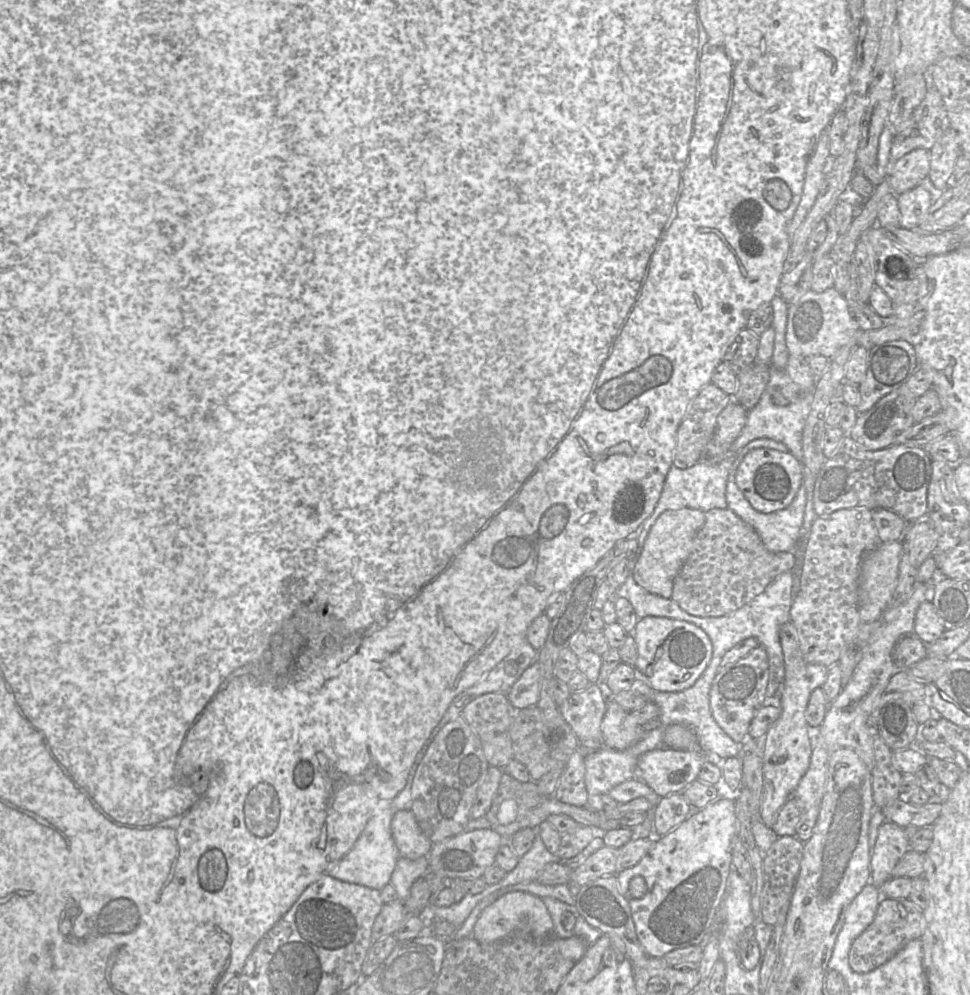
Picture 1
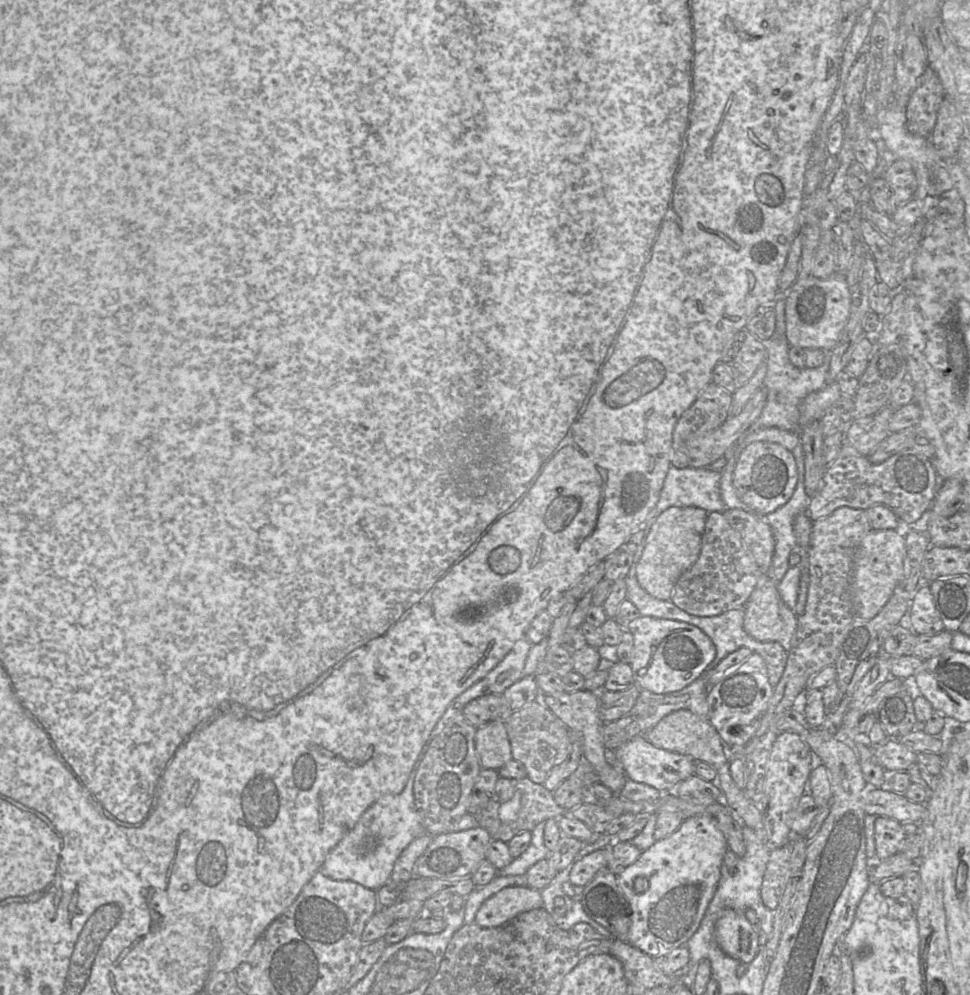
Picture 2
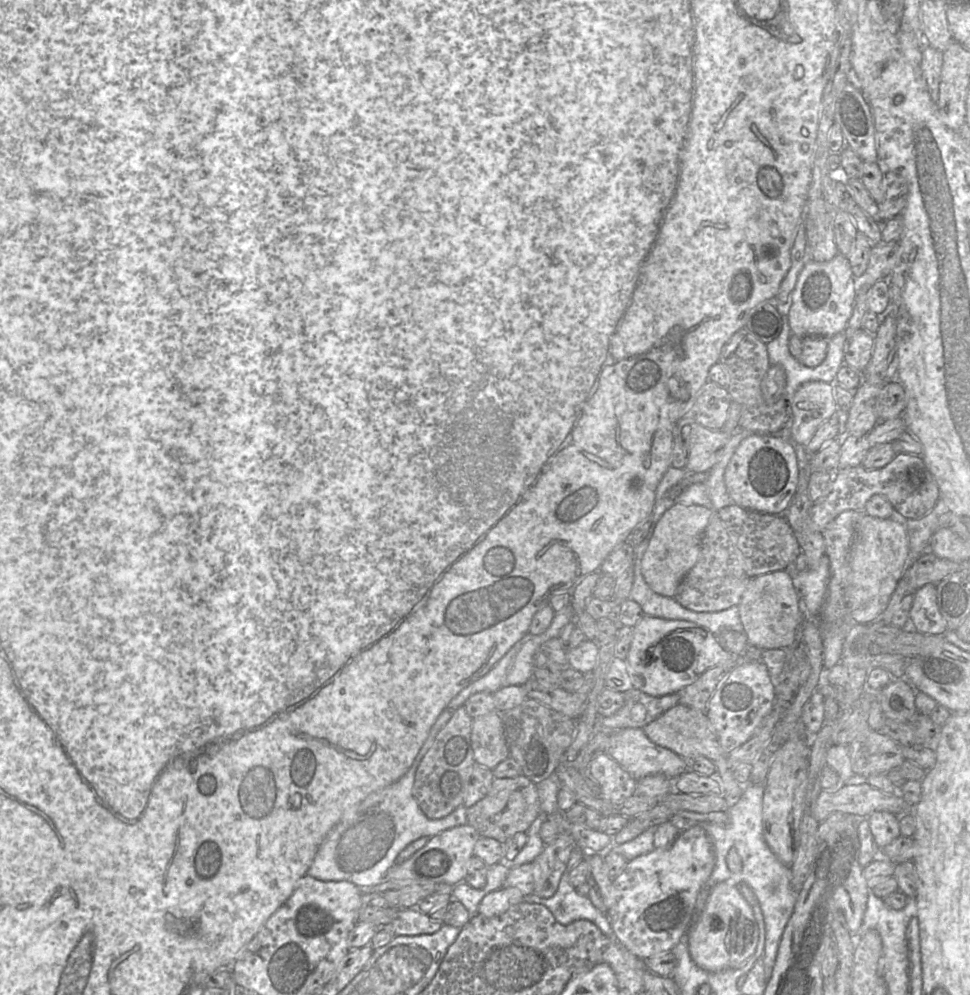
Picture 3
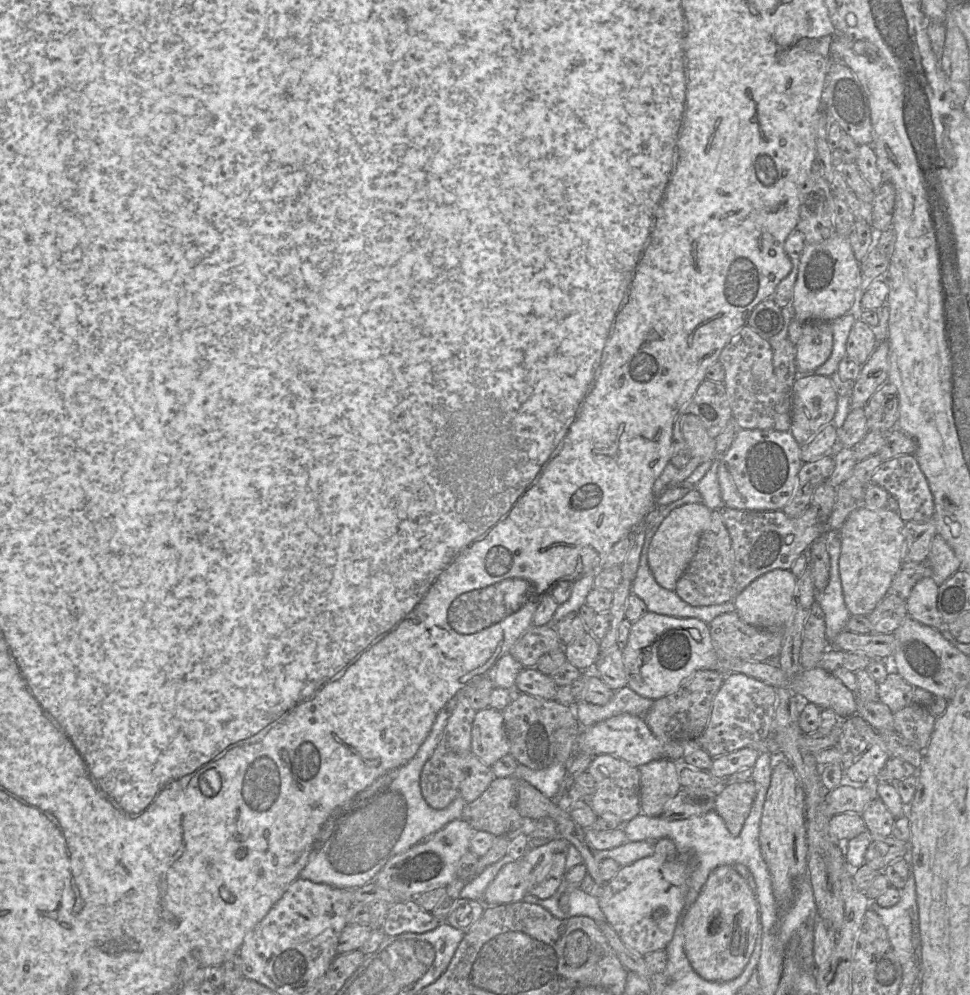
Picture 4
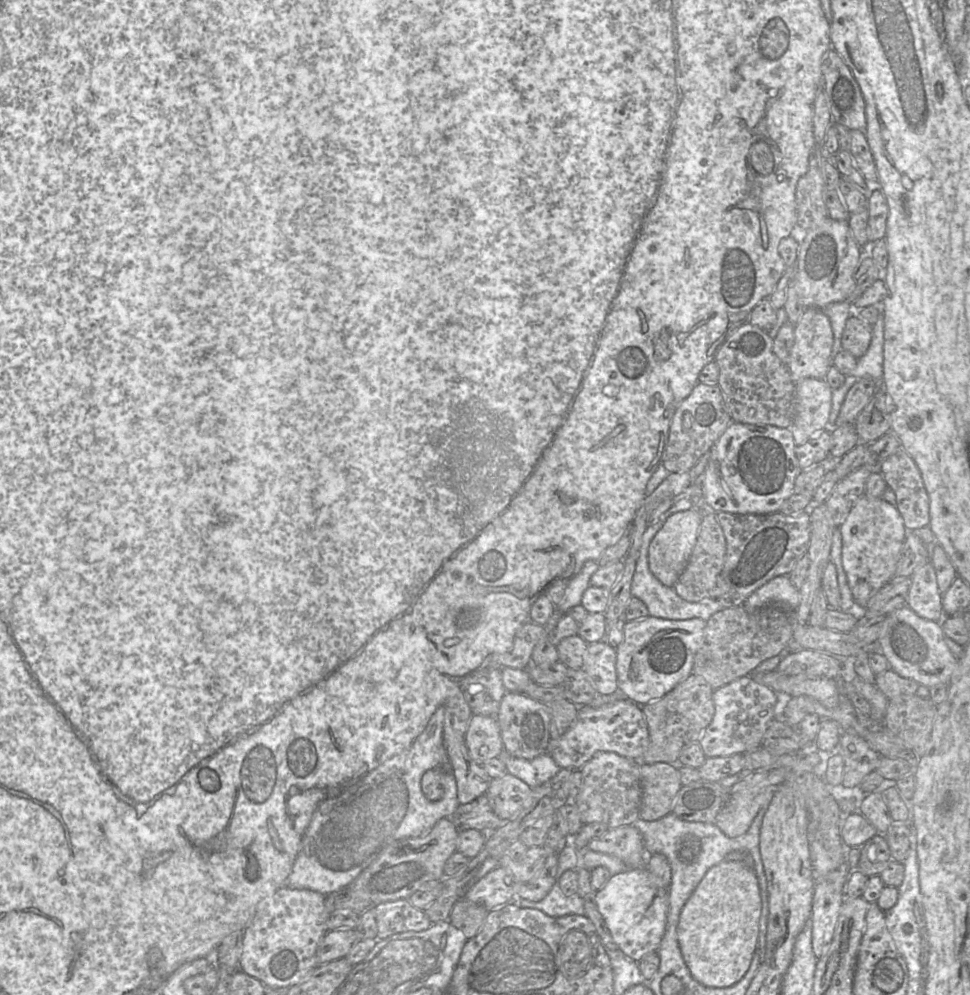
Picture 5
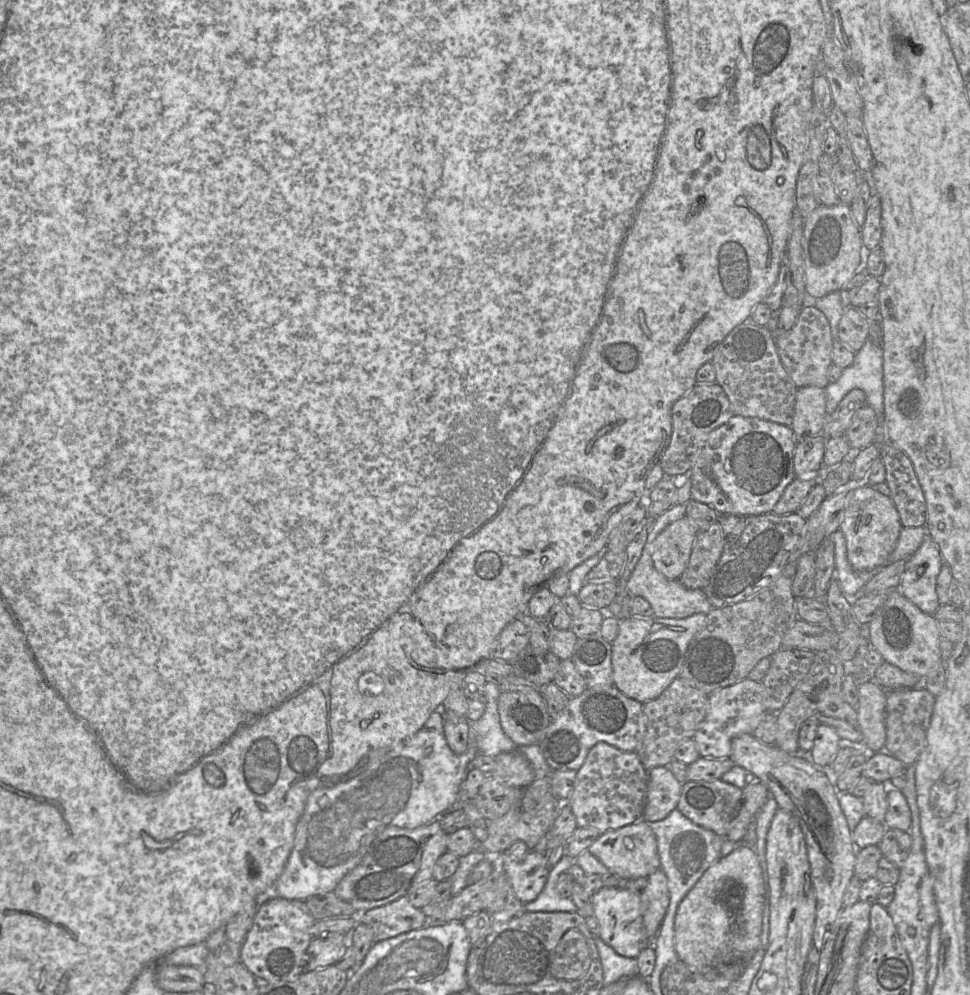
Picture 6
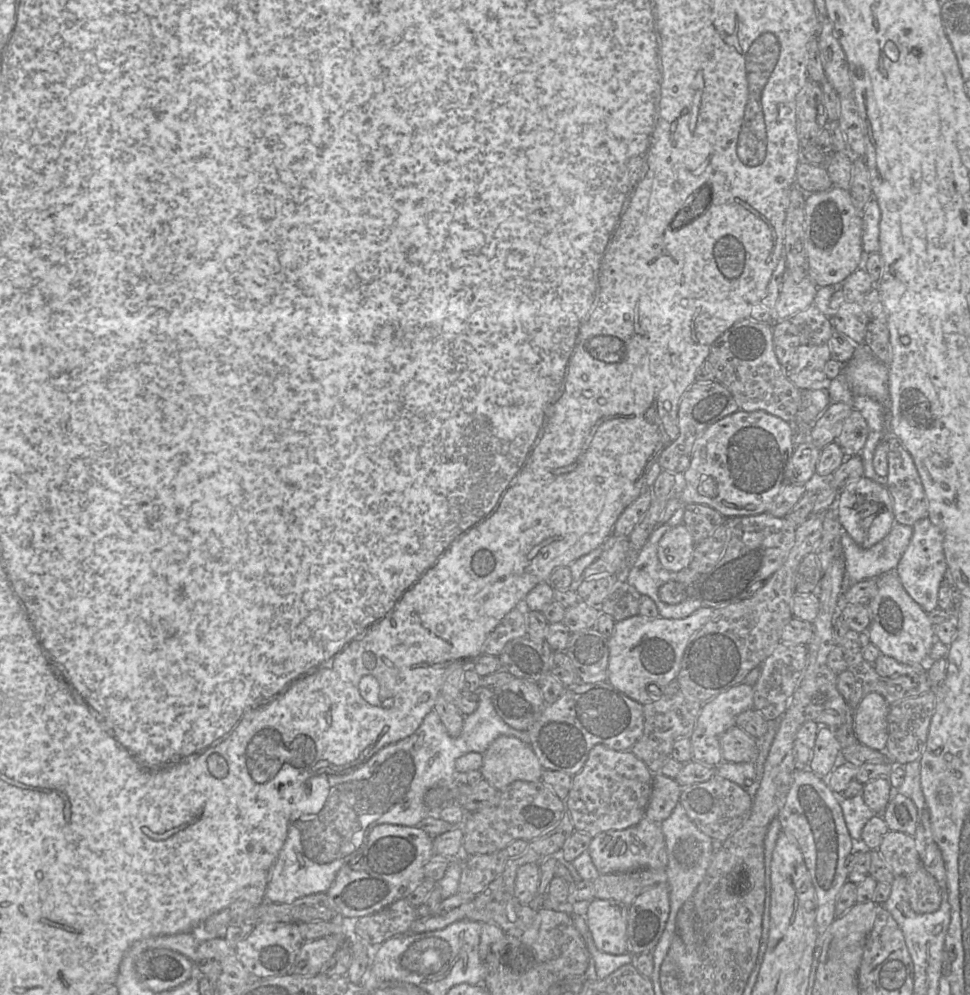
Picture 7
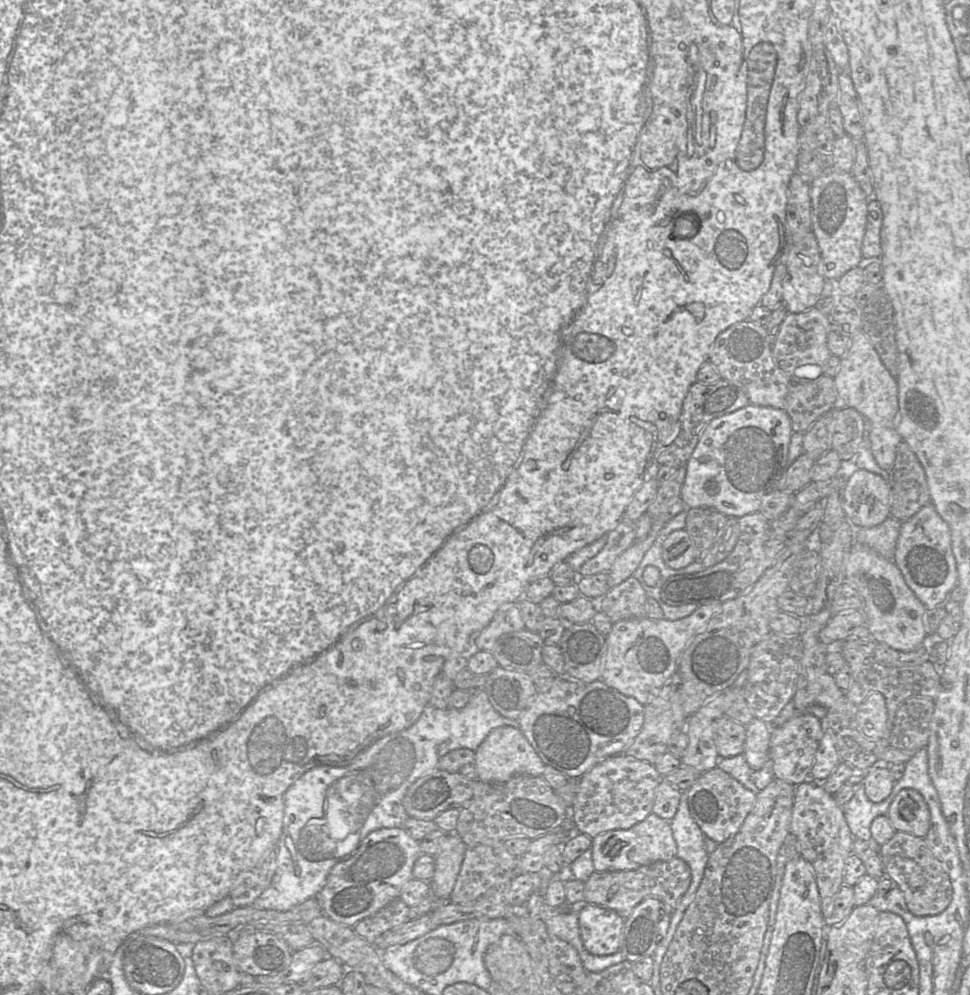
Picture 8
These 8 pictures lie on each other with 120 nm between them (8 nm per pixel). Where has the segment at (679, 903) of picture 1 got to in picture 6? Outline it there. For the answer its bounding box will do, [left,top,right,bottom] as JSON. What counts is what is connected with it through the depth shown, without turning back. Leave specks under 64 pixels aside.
[591,886,650,958]

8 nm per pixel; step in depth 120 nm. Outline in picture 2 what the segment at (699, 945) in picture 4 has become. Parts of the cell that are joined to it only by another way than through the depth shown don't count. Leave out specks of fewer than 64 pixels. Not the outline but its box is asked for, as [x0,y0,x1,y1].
[715,908,759,964]

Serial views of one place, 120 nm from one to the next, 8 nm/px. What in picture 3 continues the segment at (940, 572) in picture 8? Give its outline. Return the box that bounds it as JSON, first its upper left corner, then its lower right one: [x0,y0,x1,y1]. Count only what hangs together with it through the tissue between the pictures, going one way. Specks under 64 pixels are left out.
[909,584,947,635]

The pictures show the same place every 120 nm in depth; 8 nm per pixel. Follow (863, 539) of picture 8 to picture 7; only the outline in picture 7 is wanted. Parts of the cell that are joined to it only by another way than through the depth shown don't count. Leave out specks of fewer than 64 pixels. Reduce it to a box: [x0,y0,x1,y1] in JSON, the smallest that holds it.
[842,522,912,585]

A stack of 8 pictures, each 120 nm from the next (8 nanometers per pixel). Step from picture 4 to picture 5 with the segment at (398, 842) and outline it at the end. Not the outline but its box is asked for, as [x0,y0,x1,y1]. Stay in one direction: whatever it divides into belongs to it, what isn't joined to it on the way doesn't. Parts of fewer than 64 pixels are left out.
[285,706,458,896]

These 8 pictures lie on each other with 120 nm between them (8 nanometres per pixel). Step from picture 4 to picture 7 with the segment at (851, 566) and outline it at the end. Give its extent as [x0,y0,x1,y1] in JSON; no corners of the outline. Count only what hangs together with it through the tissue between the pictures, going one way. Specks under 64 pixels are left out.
[830,476,896,549]

